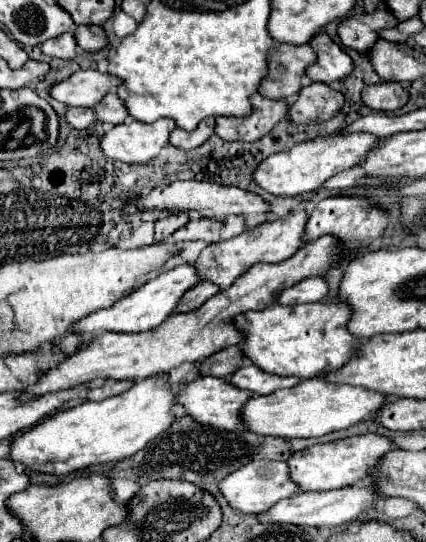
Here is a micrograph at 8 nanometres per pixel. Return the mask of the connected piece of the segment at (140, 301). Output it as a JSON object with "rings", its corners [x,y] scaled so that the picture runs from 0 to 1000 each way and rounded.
{"rings":[[[437,483],[394,502],[376,502],[366,513],[347,517],[338,528],[305,539],[305,546],[291,546],[286,554],[277,554],[277,561],[263,561],[258,568],[239,568],[230,576],[192,587],[169,609],[178,609],[183,616],[221,620],[244,609],[254,609],[254,613],[343,613],[352,605],[371,605],[371,598],[380,598],[390,587],[413,579],[418,550],[427,550],[432,539],[441,539],[446,531],[455,531],[455,524],[469,524],[465,498],[455,487]]]}

